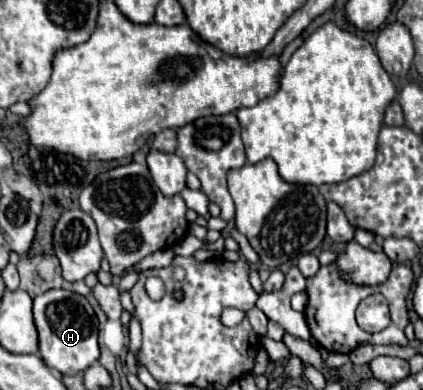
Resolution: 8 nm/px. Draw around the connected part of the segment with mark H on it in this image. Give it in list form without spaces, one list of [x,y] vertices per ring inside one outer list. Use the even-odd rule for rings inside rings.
[[[48,290],[34,298],[34,322],[40,334],[42,360],[60,374],[82,374],[100,358],[98,318],[90,302],[70,290]]]

